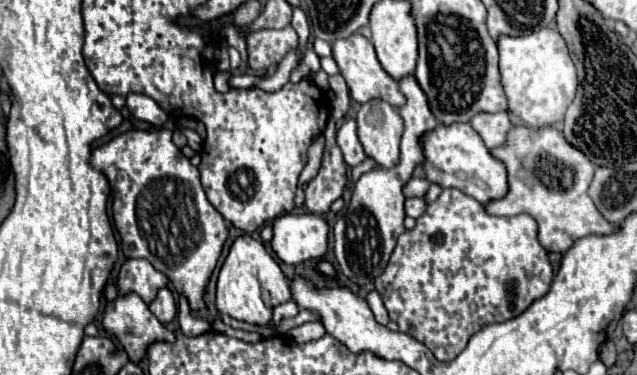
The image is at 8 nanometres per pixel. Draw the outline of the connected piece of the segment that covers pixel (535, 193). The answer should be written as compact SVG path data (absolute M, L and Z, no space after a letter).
M512 127L508 141L500 149L492 149L492 155L500 159L508 169L510 191L500 201L486 203L492 215L520 215L528 213L538 223L538 237L546 251L564 255L576 239L586 235L616 233L618 225L610 223L588 197L588 187L594 177L594 165L584 153L572 147L564 135L554 127L530 129Z

